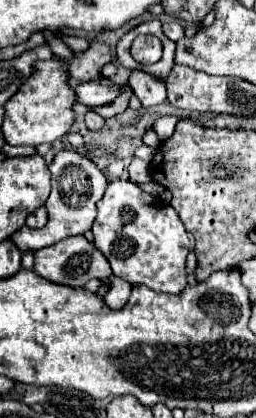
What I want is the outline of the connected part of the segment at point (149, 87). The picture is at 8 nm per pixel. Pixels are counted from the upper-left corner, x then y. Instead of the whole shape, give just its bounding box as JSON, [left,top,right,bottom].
[130,71,166,107]

